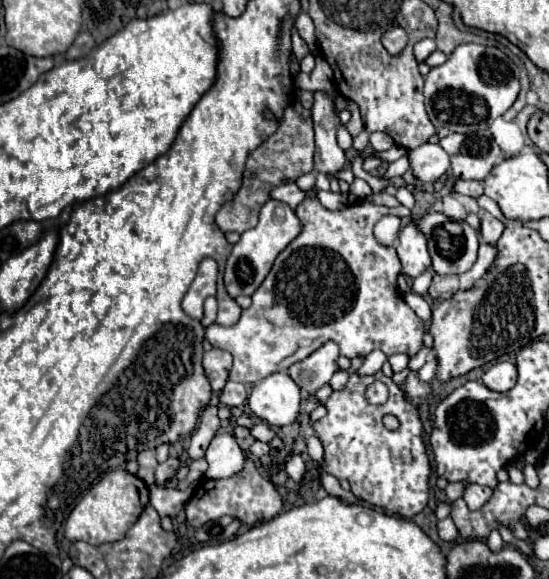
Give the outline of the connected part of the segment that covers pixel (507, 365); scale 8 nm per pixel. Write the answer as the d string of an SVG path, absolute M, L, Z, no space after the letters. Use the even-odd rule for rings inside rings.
M509 361L495 363L491 369L483 375L483 385L487 385L491 391L505 393L517 383L517 367Z

